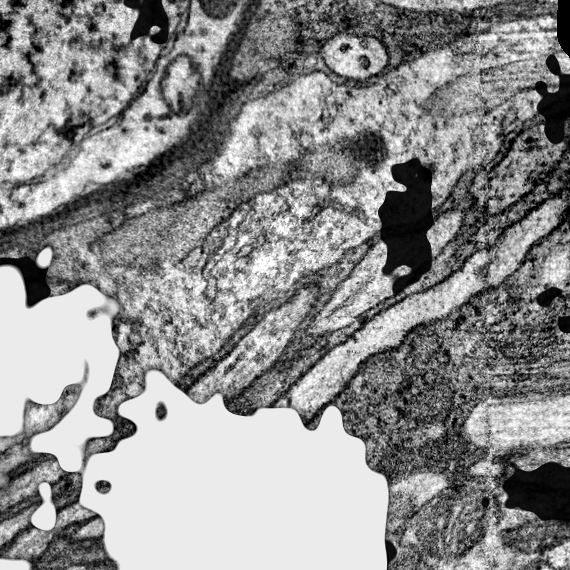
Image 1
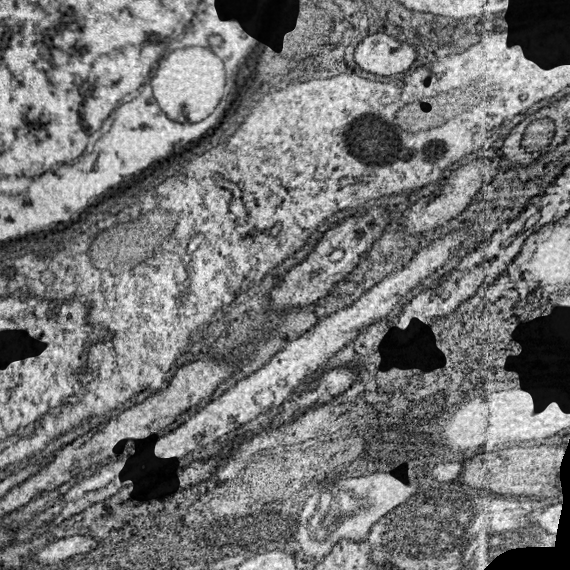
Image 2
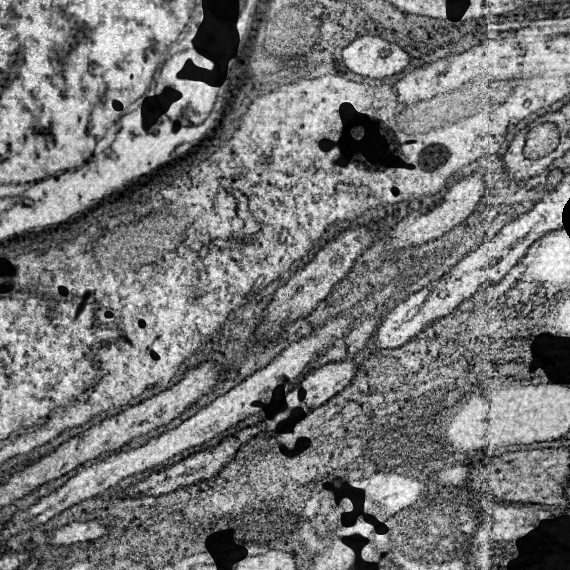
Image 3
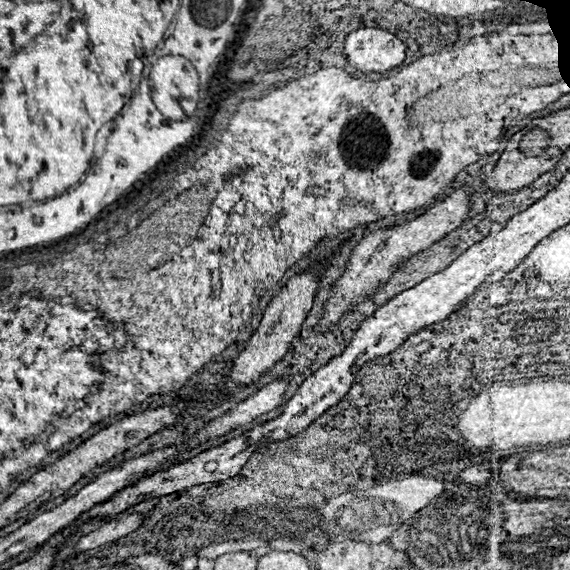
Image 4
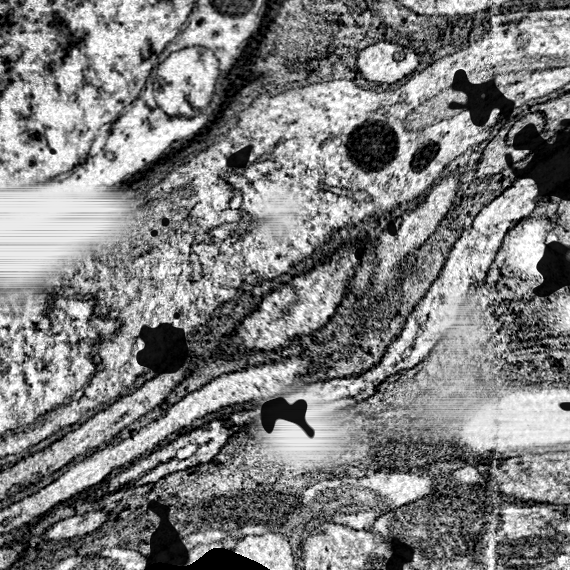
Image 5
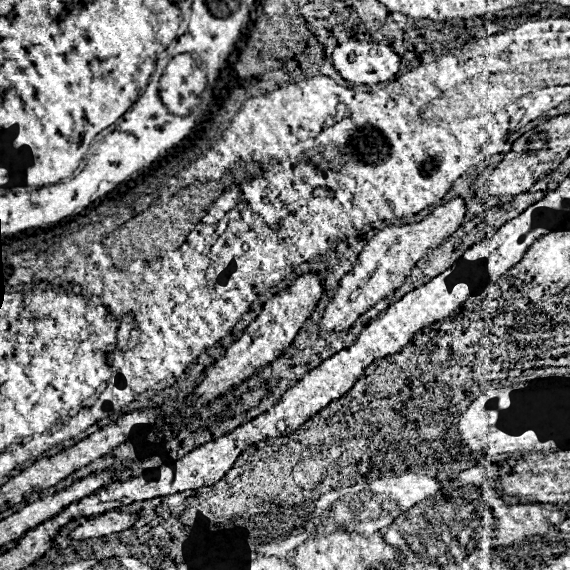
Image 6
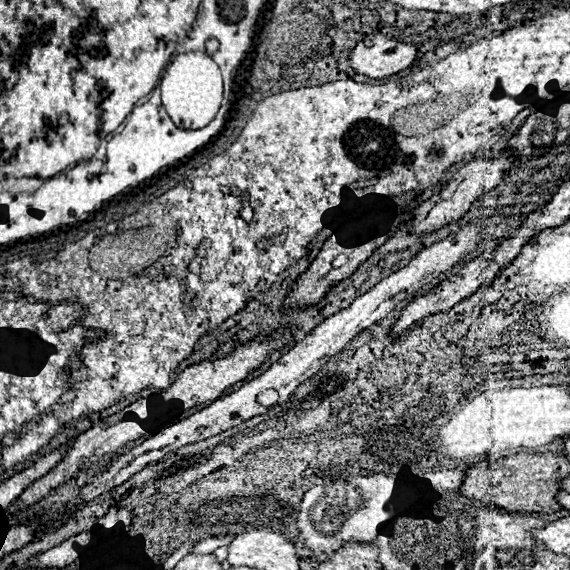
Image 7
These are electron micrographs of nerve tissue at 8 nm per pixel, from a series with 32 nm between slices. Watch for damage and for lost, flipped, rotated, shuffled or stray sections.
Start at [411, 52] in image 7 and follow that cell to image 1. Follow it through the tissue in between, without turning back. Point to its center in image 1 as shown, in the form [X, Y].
[359, 57]

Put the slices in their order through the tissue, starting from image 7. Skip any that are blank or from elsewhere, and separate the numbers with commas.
7, 2, 3, 5, 4, 6, 1

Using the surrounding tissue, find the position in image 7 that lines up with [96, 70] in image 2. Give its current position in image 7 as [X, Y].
[114, 74]

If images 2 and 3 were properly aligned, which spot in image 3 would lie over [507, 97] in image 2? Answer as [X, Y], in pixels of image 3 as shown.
[511, 100]

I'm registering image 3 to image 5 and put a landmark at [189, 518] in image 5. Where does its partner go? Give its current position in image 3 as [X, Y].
[194, 537]

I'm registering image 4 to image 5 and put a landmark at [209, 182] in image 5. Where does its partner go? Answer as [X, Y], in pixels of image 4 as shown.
[216, 185]

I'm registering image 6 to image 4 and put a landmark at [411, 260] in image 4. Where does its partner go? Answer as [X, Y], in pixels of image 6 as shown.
[423, 256]

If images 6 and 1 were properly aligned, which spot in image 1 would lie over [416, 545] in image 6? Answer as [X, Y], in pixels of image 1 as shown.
[427, 542]

